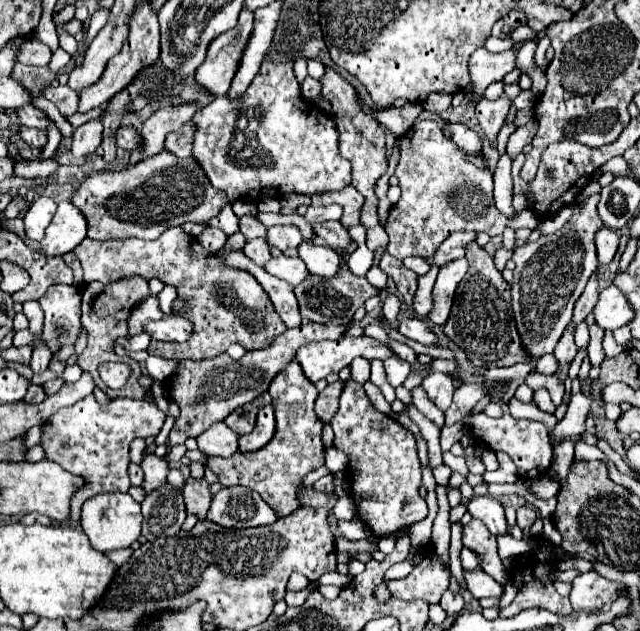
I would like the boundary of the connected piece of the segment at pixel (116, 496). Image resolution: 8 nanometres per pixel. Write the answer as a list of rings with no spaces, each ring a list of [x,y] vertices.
[[[114,491],[106,495],[94,495],[86,499],[82,505],[82,519],[80,525],[84,533],[88,535],[92,547],[96,551],[110,551],[110,549],[122,549],[130,547],[134,541],[140,537],[140,525],[142,525],[142,513],[140,513],[140,503],[136,503],[130,493]]]

